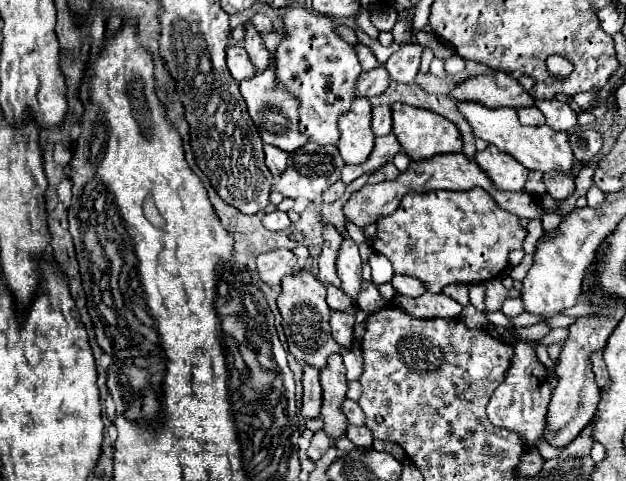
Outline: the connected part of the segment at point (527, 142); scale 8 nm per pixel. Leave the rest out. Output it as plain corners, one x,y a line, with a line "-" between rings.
456,101
456,107
460,109
460,115
470,123
474,137
488,141
490,145
496,145
500,151
512,155
516,161
520,161
526,169
556,169
568,173
574,165
574,153
572,145
568,145
568,135
564,131
554,131
548,125
540,127
524,127
520,125
516,117
516,109
488,109
486,105
480,105
476,101

